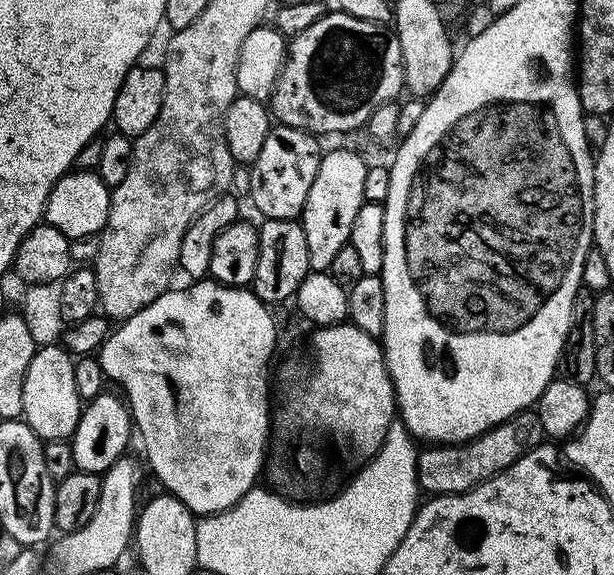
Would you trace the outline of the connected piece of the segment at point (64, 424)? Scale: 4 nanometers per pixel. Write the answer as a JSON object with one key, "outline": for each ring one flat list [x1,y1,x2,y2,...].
{"outline":[[62,344,36,348,33,363,25,371,25,407,22,420,43,441,66,441,74,433,81,402,77,395,77,383,73,383,75,361]]}

